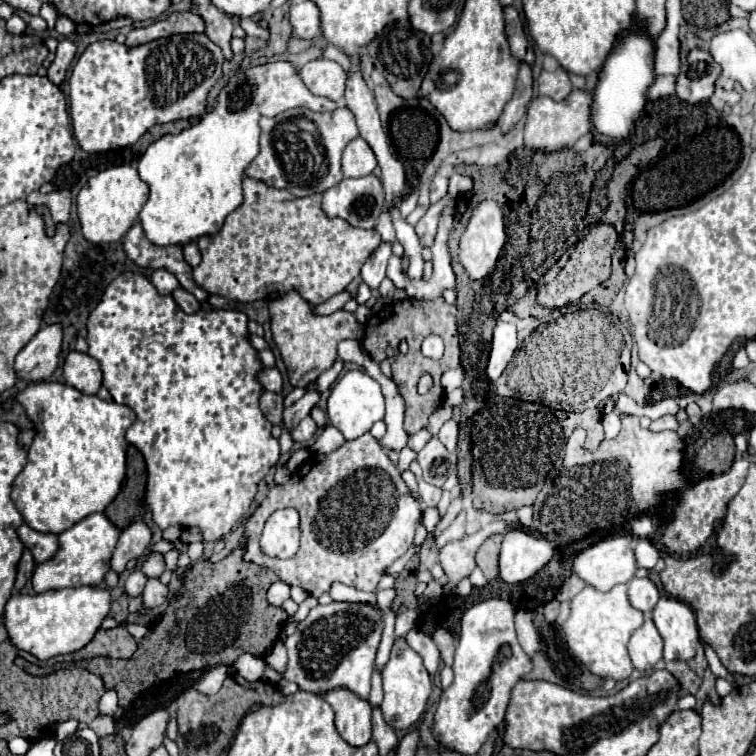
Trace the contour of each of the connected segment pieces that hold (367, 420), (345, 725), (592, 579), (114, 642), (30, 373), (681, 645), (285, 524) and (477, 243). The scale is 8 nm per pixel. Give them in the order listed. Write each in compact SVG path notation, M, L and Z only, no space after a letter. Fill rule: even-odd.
M347 371L345 375L339 377L335 383L331 395L329 395L329 407L327 415L333 427L337 427L347 441L353 441L367 433L375 421L383 419L385 415L385 399L381 393L381 385L371 379L365 371Z
M335 689L323 695L323 699L333 707L335 711L335 725L339 735L353 747L361 747L367 745L371 741L371 705L367 701L357 699L351 691L347 689Z
M613 537L599 541L573 559L573 571L599 591L609 591L635 577L637 563L631 549L631 537Z
M119 625L115 629L101 629L91 643L83 649L57 657L61 661L79 661L79 659L93 659L93 657L131 657L137 649L137 641L129 635L129 631Z
M47 325L39 329L39 333L19 351L15 359L17 379L25 383L49 379L59 363L61 339L63 333L59 325Z
M661 597L653 609L653 621L665 641L665 661L689 661L695 657L699 645L699 631L689 605L673 597Z
M293 507L277 509L265 523L261 541L263 553L267 557L289 559L299 549L299 515Z
M497 201L477 203L473 207L469 225L459 241L459 263L465 267L471 279L485 279L489 273L493 273L503 245L505 245L505 219L503 219L501 203Z

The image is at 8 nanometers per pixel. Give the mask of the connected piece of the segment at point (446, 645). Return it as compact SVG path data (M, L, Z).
M437 629L437 631L433 633L433 641L435 641L435 645L437 645L439 653L441 653L441 661L443 661L445 665L453 665L455 641L453 641L453 637L449 635L449 631L445 631L445 629Z

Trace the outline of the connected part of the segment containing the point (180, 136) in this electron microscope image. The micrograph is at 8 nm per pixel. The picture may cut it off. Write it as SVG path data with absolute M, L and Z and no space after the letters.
M277 61L249 67L229 79L217 105L197 125L151 143L137 165L141 181L149 187L149 199L139 213L147 239L153 245L169 247L219 233L225 217L243 203L241 181L245 167L259 153L259 119L275 117L291 107L307 107L323 113L337 109L337 103L313 95L293 63Z

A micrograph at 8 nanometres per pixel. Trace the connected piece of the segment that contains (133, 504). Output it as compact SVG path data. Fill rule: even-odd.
M127 449L127 475L123 489L115 497L115 501L105 509L107 519L117 527L125 529L133 521L141 521L145 515L145 483L147 483L147 473L145 473L145 461L143 455L135 449Z

